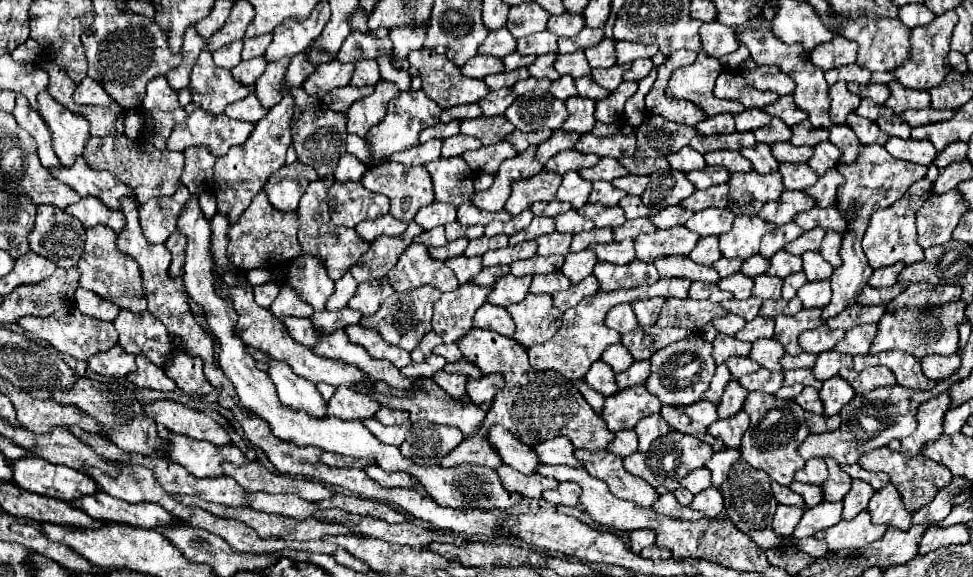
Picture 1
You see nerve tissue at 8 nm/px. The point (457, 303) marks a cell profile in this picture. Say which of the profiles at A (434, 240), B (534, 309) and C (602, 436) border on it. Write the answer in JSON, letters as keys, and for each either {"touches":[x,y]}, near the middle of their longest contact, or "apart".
{"A":"apart","B":"apart","C":{"touches":[465,335]}}

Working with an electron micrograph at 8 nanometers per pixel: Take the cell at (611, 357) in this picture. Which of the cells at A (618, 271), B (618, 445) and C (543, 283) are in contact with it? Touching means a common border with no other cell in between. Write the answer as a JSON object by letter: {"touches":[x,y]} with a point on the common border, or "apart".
{"A":"apart","B":"apart","C":"apart"}

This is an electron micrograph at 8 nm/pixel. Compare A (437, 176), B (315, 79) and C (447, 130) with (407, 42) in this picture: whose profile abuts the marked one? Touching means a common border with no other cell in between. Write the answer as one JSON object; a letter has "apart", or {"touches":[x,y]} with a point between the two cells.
{"A":"apart","B":"apart","C":"apart"}

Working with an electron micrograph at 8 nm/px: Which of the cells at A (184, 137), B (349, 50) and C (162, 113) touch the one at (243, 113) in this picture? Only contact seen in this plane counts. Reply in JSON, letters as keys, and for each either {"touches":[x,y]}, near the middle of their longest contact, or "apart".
{"A":{"touches":[238,119]},"B":"apart","C":"apart"}

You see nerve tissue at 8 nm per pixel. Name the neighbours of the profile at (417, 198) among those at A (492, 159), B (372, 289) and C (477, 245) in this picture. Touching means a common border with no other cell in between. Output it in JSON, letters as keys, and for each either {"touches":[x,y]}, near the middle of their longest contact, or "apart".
{"A":"apart","B":"apart","C":"apart"}

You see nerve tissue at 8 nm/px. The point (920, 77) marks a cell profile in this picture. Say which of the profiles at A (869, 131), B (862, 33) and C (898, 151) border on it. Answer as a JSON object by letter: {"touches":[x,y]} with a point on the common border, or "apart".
{"A":"apart","B":{"touches":[908,52]},"C":"apart"}

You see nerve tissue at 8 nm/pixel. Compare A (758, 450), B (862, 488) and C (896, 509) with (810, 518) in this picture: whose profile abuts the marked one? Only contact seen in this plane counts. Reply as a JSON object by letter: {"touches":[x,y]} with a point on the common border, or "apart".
{"A":"apart","B":{"touches":[842,510]},"C":"apart"}

